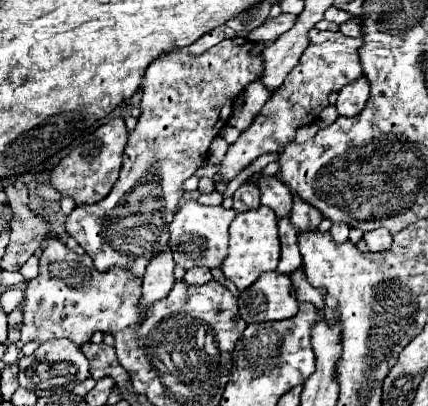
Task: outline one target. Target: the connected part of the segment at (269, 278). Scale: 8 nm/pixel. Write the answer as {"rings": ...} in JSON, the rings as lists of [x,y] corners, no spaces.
{"rings":[[[267,271],[239,295],[239,311],[247,323],[291,319],[297,309],[293,283],[279,271]]]}

